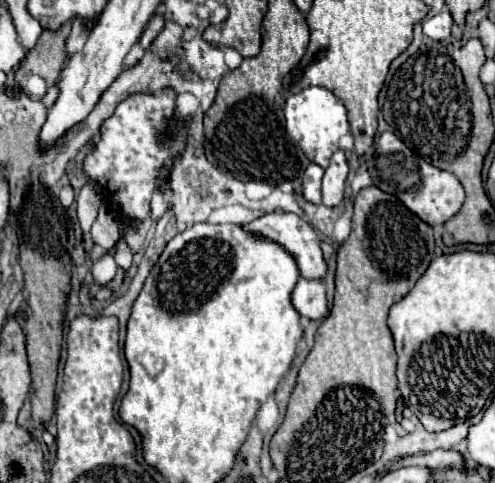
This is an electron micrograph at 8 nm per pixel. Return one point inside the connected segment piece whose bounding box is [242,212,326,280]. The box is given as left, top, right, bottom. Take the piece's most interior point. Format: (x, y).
(295, 235)

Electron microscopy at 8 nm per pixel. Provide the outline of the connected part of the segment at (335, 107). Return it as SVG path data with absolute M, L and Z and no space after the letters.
M308 86L308 88L300 90L298 94L292 94L286 100L284 116L286 116L288 134L298 142L298 146L302 148L306 158L322 168L328 166L330 156L338 150L340 136L350 132L346 106L330 90L320 88L320 86Z

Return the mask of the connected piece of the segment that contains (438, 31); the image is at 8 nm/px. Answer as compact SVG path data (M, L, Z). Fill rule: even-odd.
M442 10L440 14L432 16L432 18L426 18L422 22L422 28L424 28L424 34L432 40L446 40L450 36L450 30L452 30L452 16L448 10Z

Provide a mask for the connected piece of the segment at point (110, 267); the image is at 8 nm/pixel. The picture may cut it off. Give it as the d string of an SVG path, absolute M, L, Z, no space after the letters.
M106 252L100 260L94 262L94 266L92 266L92 278L94 278L94 282L104 286L104 284L108 284L116 276L116 270L118 270L118 264L114 262L114 256Z

